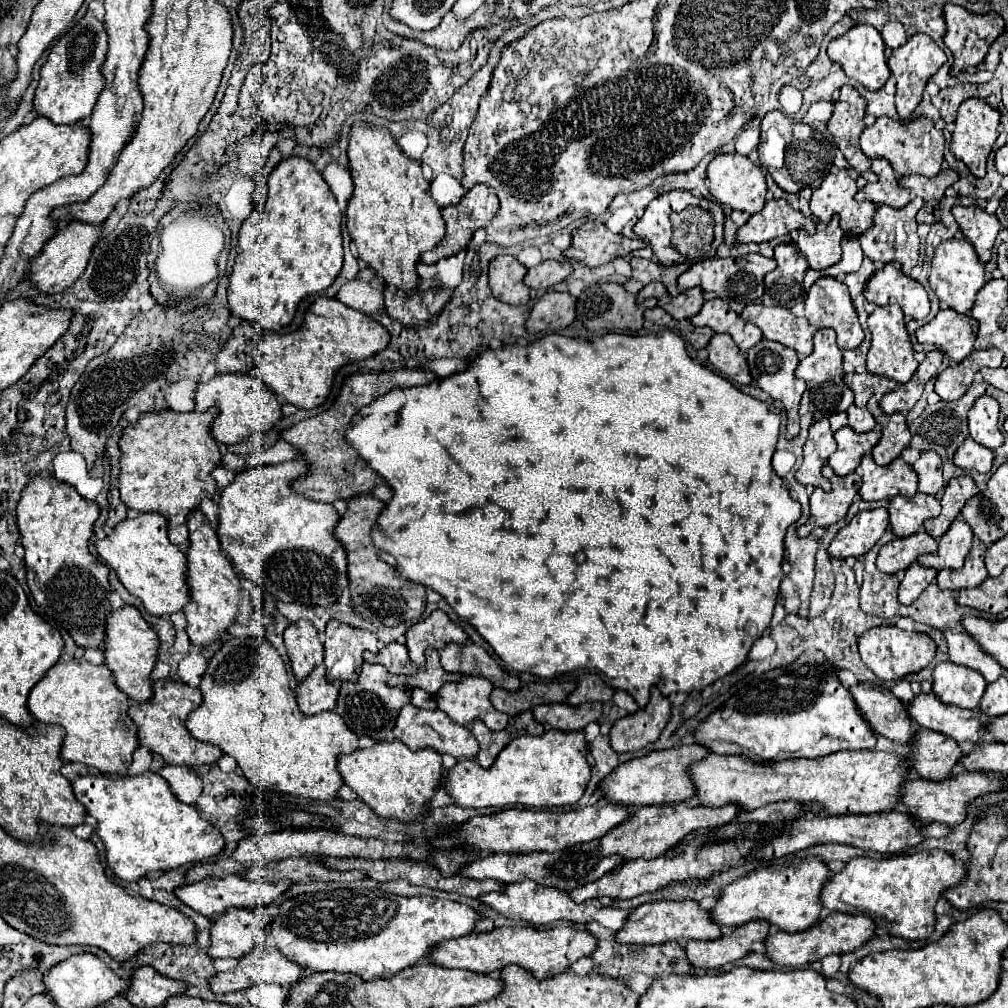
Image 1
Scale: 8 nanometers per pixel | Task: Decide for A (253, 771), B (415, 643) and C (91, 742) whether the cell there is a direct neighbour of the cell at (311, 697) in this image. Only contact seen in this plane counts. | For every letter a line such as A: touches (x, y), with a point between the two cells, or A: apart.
A: touches (303, 713)
B: apart
C: apart

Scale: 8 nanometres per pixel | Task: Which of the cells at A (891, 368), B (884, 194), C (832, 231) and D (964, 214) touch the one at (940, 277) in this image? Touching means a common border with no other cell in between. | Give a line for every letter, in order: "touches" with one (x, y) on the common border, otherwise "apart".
A: apart
B: apart
C: apart
D: touches (974, 249)

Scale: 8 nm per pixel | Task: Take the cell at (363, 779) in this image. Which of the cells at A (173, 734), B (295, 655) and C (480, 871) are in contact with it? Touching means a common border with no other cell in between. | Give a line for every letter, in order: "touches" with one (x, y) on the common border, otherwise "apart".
A: apart
B: apart
C: apart

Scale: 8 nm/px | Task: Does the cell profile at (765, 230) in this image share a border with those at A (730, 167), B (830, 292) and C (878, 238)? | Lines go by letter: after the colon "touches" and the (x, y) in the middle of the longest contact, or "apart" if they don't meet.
A: touches (760, 210)
B: apart
C: apart

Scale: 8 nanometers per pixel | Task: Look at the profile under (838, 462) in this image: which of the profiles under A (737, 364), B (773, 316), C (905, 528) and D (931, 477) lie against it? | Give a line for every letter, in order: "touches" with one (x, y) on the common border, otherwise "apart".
A: apart
B: apart
C: apart
D: apart

